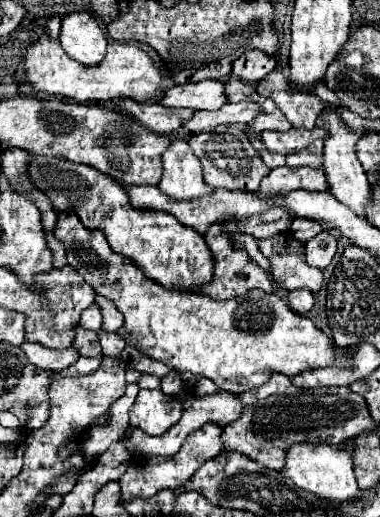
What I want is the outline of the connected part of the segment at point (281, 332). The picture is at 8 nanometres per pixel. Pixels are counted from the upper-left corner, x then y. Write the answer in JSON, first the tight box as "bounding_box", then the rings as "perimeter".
{"bounding_box":[53,213,355,393],"perimeter":[[[59,213],[57,227],[53,231],[57,239],[65,243],[67,249],[67,263],[73,265],[83,273],[87,283],[99,293],[109,297],[119,311],[125,315],[123,329],[117,333],[135,349],[139,349],[149,359],[165,363],[169,369],[175,369],[179,373],[193,373],[203,375],[211,379],[219,389],[231,391],[231,393],[245,393],[247,389],[259,387],[269,381],[271,373],[285,373],[287,377],[295,377],[303,373],[305,369],[315,367],[347,367],[353,359],[355,345],[345,347],[345,353],[341,355],[341,347],[335,345],[331,337],[327,337],[309,317],[301,317],[293,313],[281,297],[275,293],[265,291],[251,291],[243,297],[227,299],[227,301],[215,301],[201,293],[181,291],[181,289],[163,289],[157,281],[149,279],[139,265],[135,265],[129,257],[115,253],[105,235],[101,231],[85,229],[73,213]]]}

